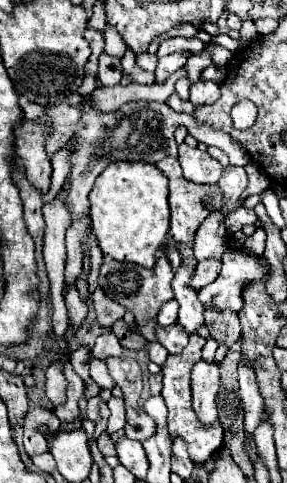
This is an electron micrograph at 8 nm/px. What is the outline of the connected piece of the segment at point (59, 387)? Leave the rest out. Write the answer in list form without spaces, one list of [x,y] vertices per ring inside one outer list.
[[[61,361],[59,363],[53,363],[49,369],[47,369],[47,397],[49,401],[57,407],[57,405],[63,405],[67,401],[65,397],[65,389],[67,389],[67,381],[63,377],[63,365]]]

